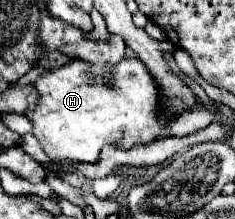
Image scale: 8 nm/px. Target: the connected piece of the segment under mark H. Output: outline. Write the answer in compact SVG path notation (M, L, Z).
M123 58L119 64L111 66L111 86L103 80L93 80L87 70L87 62L73 60L61 68L43 72L35 82L31 82L39 102L23 114L33 122L33 136L53 162L71 160L95 164L105 144L117 144L129 150L131 146L147 144L163 136L185 136L197 132L219 116L217 104L199 102L191 112L183 110L173 120L161 122L159 88L139 58Z

